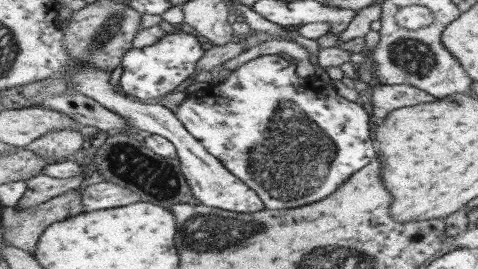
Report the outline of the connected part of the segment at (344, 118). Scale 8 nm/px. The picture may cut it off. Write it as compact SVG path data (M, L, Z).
M275 54L250 60L232 71L225 81L189 94L175 114L211 154L259 194L264 207L270 210L300 208L327 199L355 172L376 160L369 140L367 112L357 108L357 102L343 100L331 79L320 80L315 75L301 78L295 64Z

